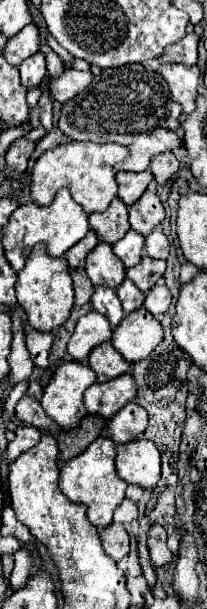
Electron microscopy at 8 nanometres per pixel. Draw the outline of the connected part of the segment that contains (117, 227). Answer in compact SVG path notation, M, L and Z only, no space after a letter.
M113 198L105 212L89 214L89 224L97 232L99 240L107 244L115 244L131 228L127 222L127 206L119 198Z

